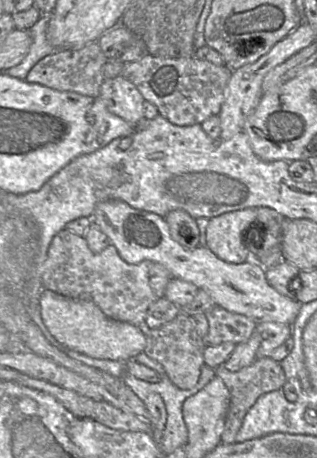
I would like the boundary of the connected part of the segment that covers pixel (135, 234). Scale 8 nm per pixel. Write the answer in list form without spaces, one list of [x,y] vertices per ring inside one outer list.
[[[106,200],[96,204],[92,214],[92,221],[107,235],[119,255],[129,264],[137,264],[143,260],[164,265],[173,278],[179,278],[196,285],[212,298],[217,306],[230,312],[242,314],[255,321],[271,321],[292,325],[299,314],[301,303],[296,299],[284,296],[276,291],[267,281],[266,269],[251,261],[240,264],[226,262],[216,256],[208,247],[199,245],[194,249],[187,249],[175,241],[171,235],[165,218],[148,211],[138,210],[122,200]]]

